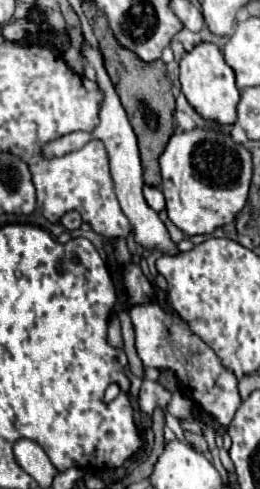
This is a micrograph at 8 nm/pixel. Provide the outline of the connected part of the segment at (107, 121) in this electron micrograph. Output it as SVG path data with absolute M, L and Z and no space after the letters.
M83 40L81 54L87 62L93 64L93 68L97 72L97 86L103 94L103 100L99 104L99 120L101 122L91 132L91 136L105 144L105 150L109 154L109 170L111 170L111 178L115 184L115 192L117 192L123 214L129 218L129 222L133 226L135 242L141 244L145 250L159 250L163 254L179 254L177 244L171 240L165 224L159 220L157 212L151 210L143 198L143 192L141 192L143 190L143 172L141 172L141 160L139 160L139 150L137 150L137 136L135 136L135 132L127 120L127 114L119 102L119 96L117 96L117 92L115 92L115 88L113 88L113 84L105 72L101 50L95 44L91 44L91 40Z

